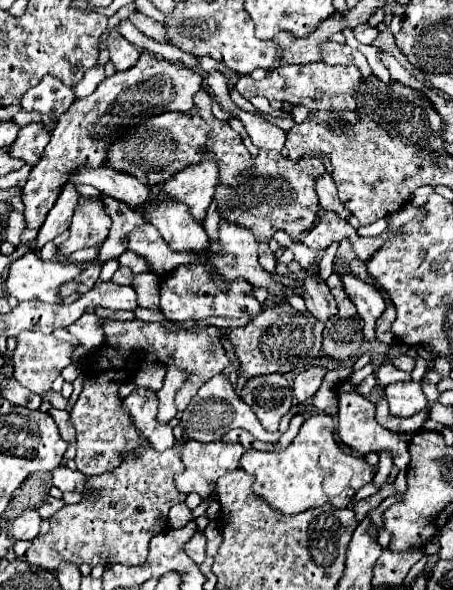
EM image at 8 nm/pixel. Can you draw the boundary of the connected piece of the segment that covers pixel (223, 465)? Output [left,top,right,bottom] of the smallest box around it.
[176,440,244,498]

